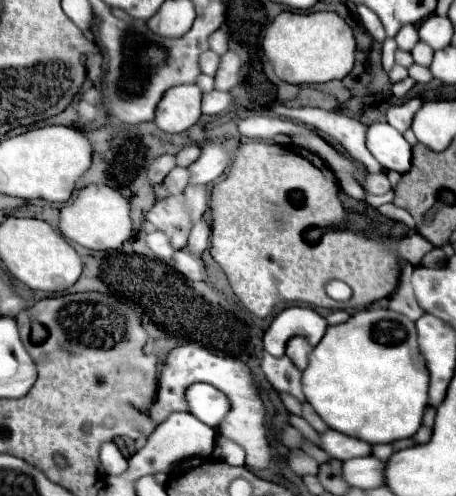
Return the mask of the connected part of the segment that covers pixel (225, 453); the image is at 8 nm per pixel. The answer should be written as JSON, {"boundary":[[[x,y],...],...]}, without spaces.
{"boundary":[[[222,441],[222,459],[228,465],[244,465],[244,451],[232,441]]]}

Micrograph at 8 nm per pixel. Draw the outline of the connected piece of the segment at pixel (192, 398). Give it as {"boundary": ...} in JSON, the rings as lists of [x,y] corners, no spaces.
{"boundary":[[[194,383],[188,387],[186,403],[188,403],[188,411],[196,419],[200,419],[202,423],[214,429],[218,427],[222,417],[228,413],[226,395],[218,393],[218,389],[204,383]]]}

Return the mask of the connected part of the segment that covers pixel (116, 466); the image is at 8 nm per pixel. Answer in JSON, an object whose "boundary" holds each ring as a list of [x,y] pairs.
{"boundary":[[[104,443],[100,447],[99,459],[103,469],[109,475],[121,474],[128,467],[128,462],[118,450],[118,447],[116,445],[110,445],[110,443]]]}

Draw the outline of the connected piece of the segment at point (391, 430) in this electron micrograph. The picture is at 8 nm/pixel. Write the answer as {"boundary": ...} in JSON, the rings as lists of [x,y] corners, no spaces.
{"boundary":[[[366,309],[354,313],[346,323],[328,327],[322,341],[310,353],[308,367],[302,371],[302,391],[324,423],[348,437],[370,445],[412,437],[420,429],[428,401],[428,369],[418,351],[414,323],[388,309]]]}

